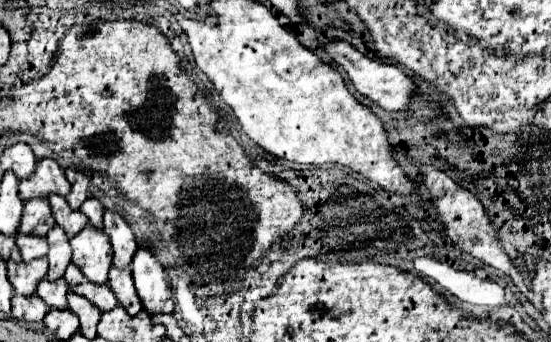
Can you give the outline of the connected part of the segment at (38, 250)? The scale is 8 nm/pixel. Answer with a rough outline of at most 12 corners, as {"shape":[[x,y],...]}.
{"shape":[[18,234],[22,262],[44,258],[46,238]]}

